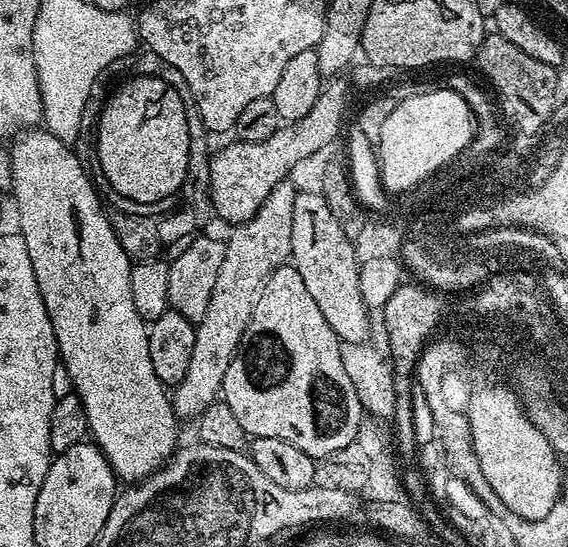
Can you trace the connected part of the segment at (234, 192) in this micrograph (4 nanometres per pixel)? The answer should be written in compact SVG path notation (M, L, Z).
M332 77L324 85L316 105L304 118L280 125L272 137L261 143L233 140L218 153L216 151L210 157L211 201L216 217L236 225L255 216L273 189L290 177L291 170L325 149L338 136L345 118L349 92L351 85L346 77Z

